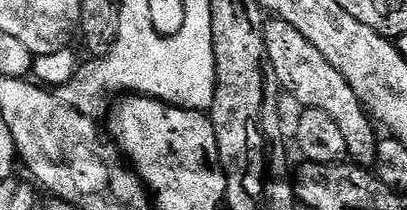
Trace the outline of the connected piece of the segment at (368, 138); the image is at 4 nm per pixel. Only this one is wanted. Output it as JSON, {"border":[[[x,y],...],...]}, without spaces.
{"border":[[[268,19],[263,22],[263,27],[266,55],[270,55],[270,63],[274,66],[274,75],[281,90],[287,96],[289,93],[304,109],[326,111],[326,115],[338,123],[342,136],[346,138],[348,157],[361,167],[371,166],[376,159],[378,129],[348,81],[342,79],[342,75],[334,71],[330,63],[326,63],[322,53],[304,35],[294,31],[285,21]]]}

